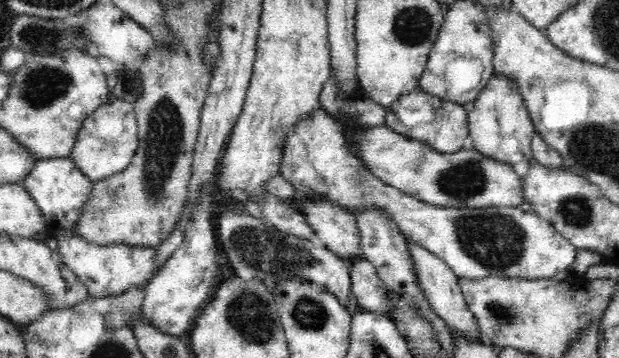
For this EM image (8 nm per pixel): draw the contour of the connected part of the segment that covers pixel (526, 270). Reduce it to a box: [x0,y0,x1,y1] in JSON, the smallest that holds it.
[282,108,575,279]

